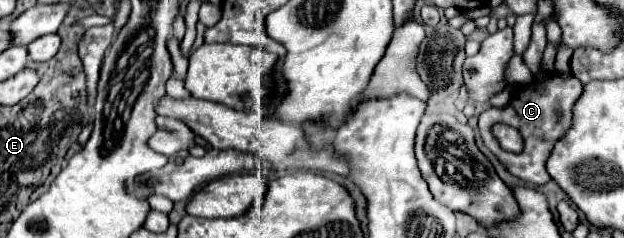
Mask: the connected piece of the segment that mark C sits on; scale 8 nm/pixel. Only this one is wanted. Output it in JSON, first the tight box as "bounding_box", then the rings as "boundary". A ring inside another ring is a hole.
{"bounding_box":[478,23,582,187],"boundary":[[[534,23],[532,25],[532,41],[530,41],[530,47],[522,55],[524,63],[532,71],[532,81],[526,83],[526,85],[522,85],[522,89],[516,87],[512,99],[508,101],[508,105],[498,107],[498,109],[496,107],[490,107],[488,111],[484,111],[478,117],[478,129],[480,129],[480,137],[482,137],[484,145],[498,157],[498,161],[512,175],[516,175],[518,179],[522,179],[526,183],[532,183],[536,187],[540,187],[540,185],[544,185],[544,183],[550,181],[550,177],[546,173],[546,159],[548,159],[548,155],[550,155],[556,139],[560,135],[564,135],[564,131],[570,127],[572,105],[576,103],[576,99],[582,93],[582,83],[574,75],[564,77],[564,75],[558,75],[558,73],[550,75],[550,73],[542,71],[540,59],[542,59],[544,47],[546,47],[546,31],[544,31],[544,25]],[[500,121],[516,127],[520,131],[520,135],[524,137],[524,151],[520,155],[504,153],[502,149],[496,147],[496,139],[490,133],[490,125],[492,123],[500,123]]]}

